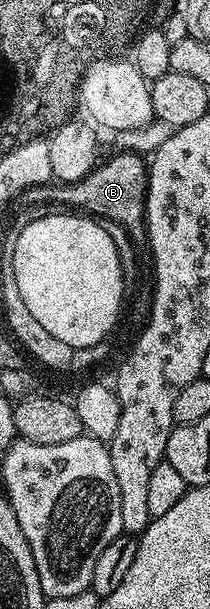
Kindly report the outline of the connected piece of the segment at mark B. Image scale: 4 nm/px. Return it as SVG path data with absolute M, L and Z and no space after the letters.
M114 152L104 161L105 158L89 174L78 181L33 185L30 187L33 193L28 193L26 189L22 189L21 191L25 194L25 197L19 193L17 194L21 198L21 205L29 205L29 201L36 201L37 204L63 204L66 207L72 207L74 210L84 211L86 214L92 215L102 222L113 222L120 228L125 229L126 235L133 241L137 251L148 250L149 234L145 228L145 193L149 190L149 170L146 158L139 153Z

